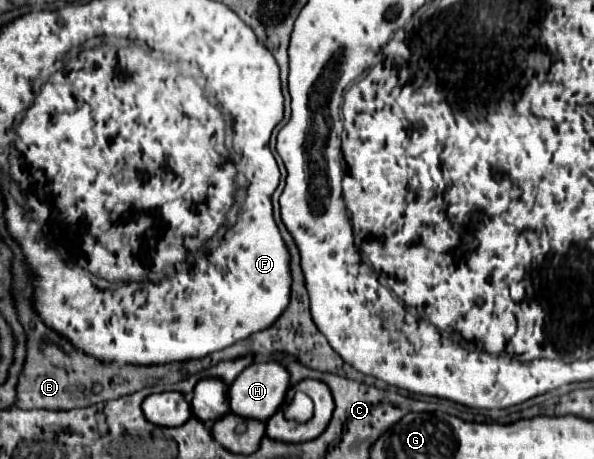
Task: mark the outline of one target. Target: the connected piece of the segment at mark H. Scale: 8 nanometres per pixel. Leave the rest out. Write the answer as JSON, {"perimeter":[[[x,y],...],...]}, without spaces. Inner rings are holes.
{"perimeter":[[[278,362],[252,364],[230,384],[230,412],[242,418],[266,422],[282,406],[288,388],[290,388],[290,376],[282,364]]]}

